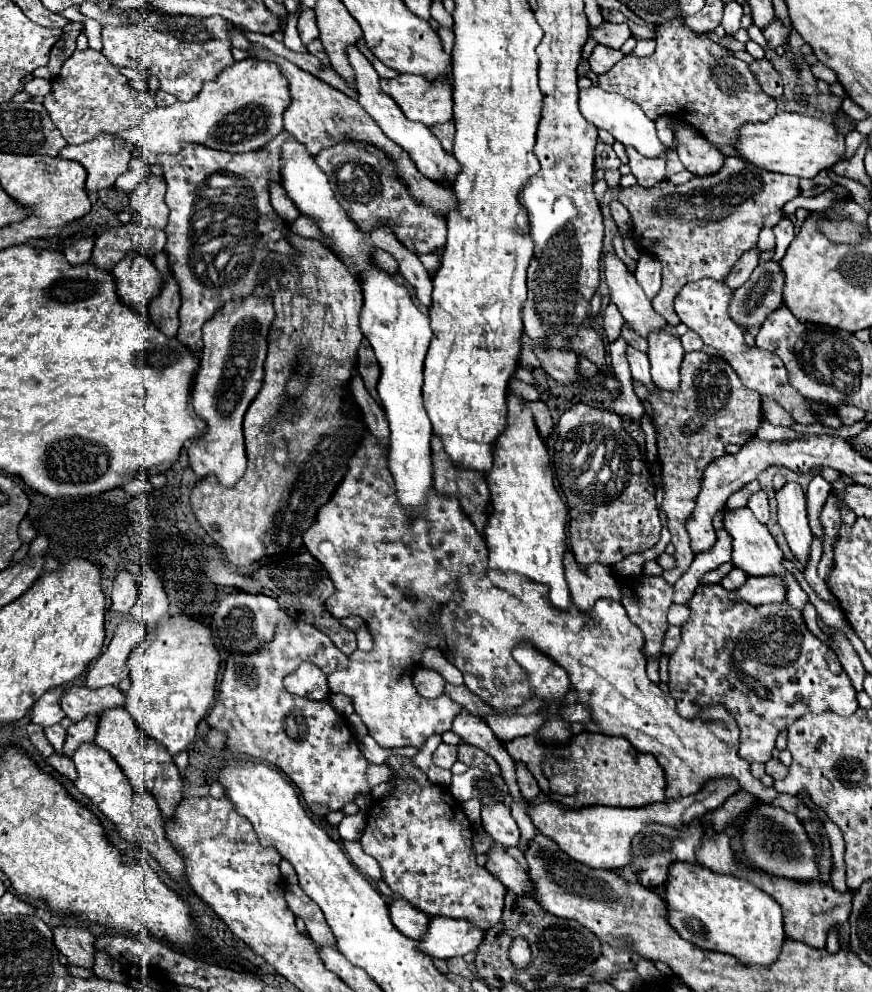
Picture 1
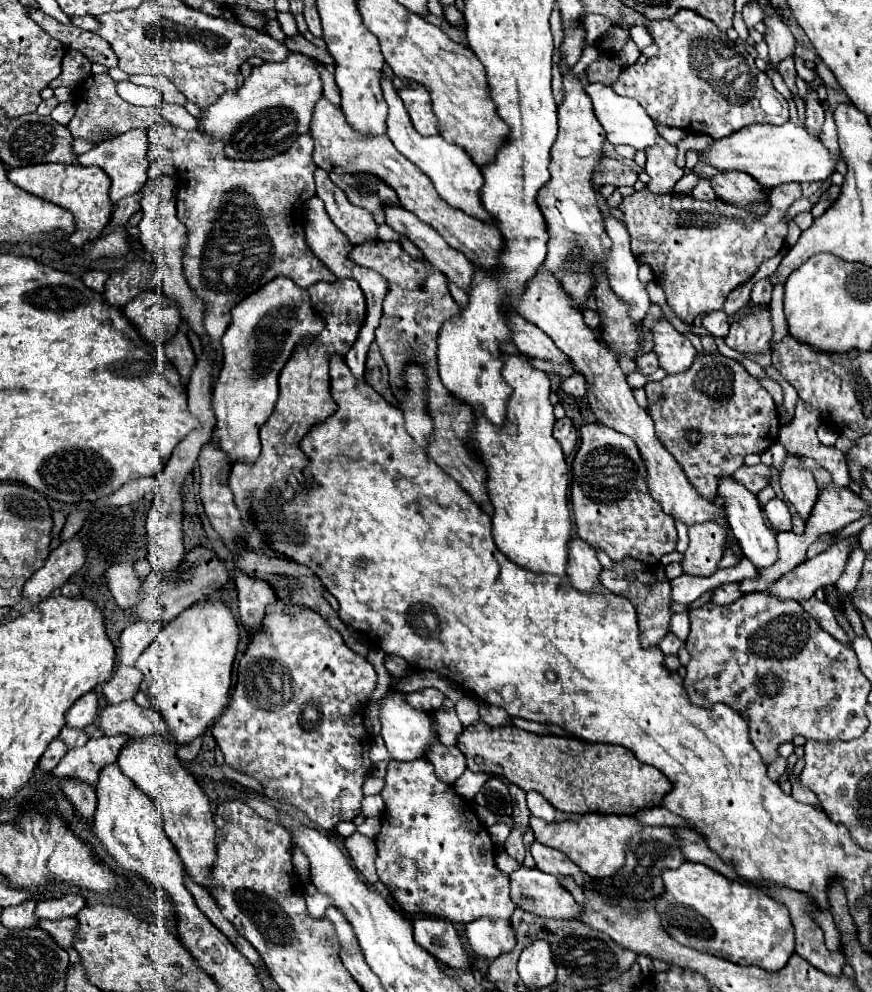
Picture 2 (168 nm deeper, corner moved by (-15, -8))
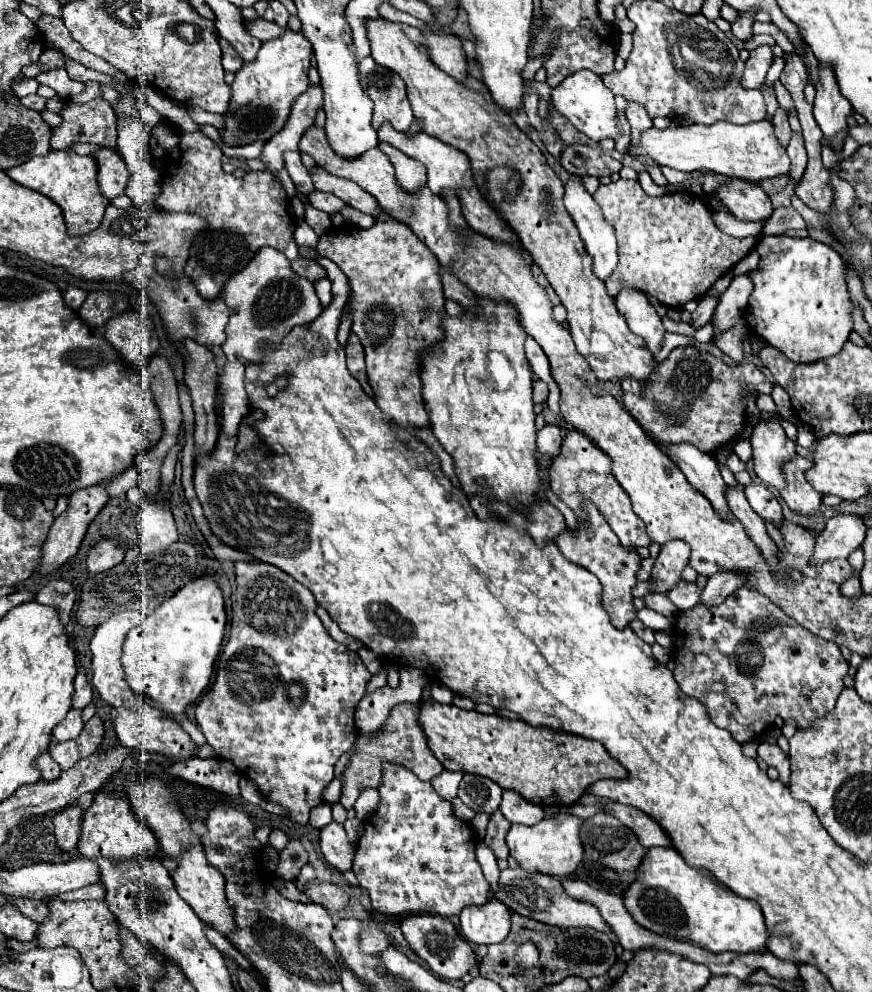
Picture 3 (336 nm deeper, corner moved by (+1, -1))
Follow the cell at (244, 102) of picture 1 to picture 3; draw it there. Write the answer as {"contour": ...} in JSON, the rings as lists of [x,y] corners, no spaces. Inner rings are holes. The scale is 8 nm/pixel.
{"contour":[[[286,31],[282,37],[262,43],[254,61],[242,65],[232,83],[232,97],[228,111],[224,113],[224,127],[220,139],[228,147],[240,147],[254,141],[266,143],[286,125],[290,107],[298,95],[308,89],[308,69],[310,69],[312,45],[302,33]]]}

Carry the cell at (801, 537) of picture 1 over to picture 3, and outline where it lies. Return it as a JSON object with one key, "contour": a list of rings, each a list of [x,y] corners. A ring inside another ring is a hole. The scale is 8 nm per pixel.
{"contour":[[[758,421],[750,435],[750,443],[756,475],[766,485],[782,491],[788,485],[782,467],[796,455],[796,443],[786,437],[778,421]]]}

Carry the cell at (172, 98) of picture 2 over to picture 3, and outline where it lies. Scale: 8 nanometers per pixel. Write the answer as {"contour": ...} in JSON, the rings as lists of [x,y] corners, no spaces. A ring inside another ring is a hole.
{"contour":[[[42,15],[38,21],[36,21],[36,27],[44,33],[44,37],[54,45],[58,47],[68,59],[84,65],[84,67],[90,67],[94,71],[100,71],[100,73],[106,73],[110,77],[118,75],[120,71],[110,65],[106,59],[98,57],[98,55],[92,55],[88,53],[72,35],[70,31],[66,29],[64,21],[60,17],[52,17],[52,15]]]}

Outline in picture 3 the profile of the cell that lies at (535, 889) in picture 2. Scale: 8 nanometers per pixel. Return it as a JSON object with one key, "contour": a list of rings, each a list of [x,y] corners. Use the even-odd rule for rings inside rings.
{"contour":[[[506,867],[504,871],[500,871],[498,885],[500,889],[496,891],[496,899],[502,901],[506,907],[510,907],[514,913],[520,913],[524,917],[530,917],[548,925],[556,925],[556,927],[592,927],[612,937],[612,941],[618,941],[614,931],[606,927],[596,907],[592,903],[582,903],[566,895],[566,891],[560,887],[560,881],[554,877],[548,877],[544,873],[532,873],[522,867]]]}

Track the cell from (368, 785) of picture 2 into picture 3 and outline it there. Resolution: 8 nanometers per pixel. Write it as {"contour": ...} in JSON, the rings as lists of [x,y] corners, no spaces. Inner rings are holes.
{"contour":[[[342,777],[332,779],[332,783],[324,789],[324,799],[328,799],[328,803],[336,803],[340,799],[340,795],[342,795],[342,785],[344,785]]]}

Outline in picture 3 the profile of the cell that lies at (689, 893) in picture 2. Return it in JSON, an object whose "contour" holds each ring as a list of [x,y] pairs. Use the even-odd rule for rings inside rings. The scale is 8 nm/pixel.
{"contour":[[[652,847],[648,851],[648,859],[638,867],[636,881],[624,893],[624,903],[628,903],[628,911],[636,915],[642,927],[658,935],[684,939],[712,953],[766,951],[768,931],[760,907],[718,883],[710,871],[690,867],[676,849]]]}

